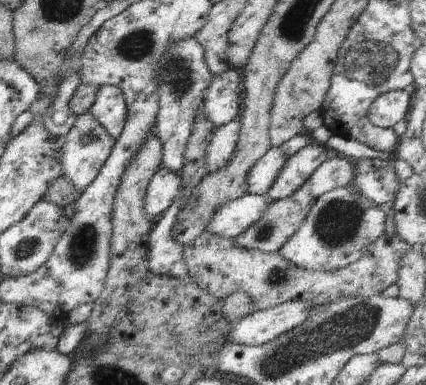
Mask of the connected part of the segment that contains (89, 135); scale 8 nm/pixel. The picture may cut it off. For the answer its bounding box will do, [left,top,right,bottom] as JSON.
[62,112,115,190]

